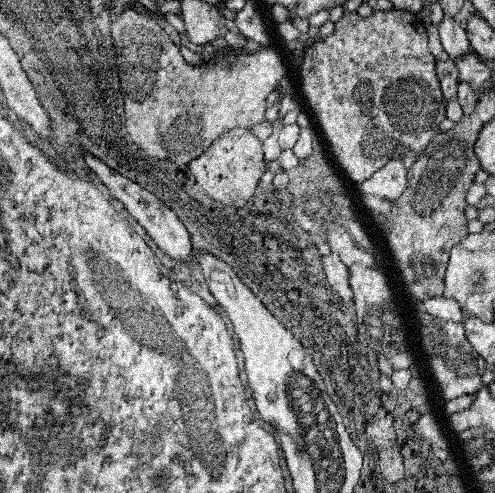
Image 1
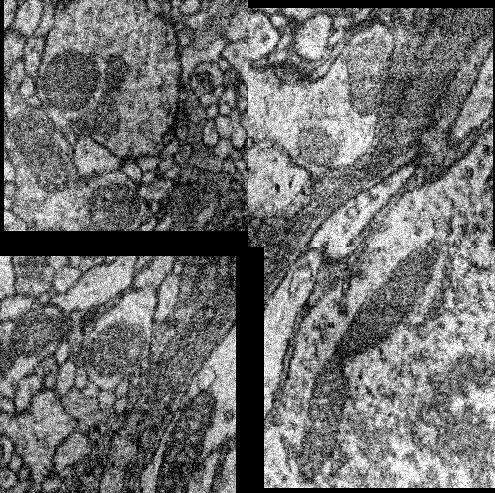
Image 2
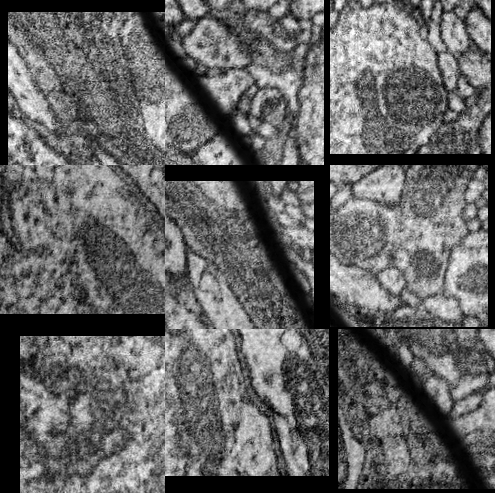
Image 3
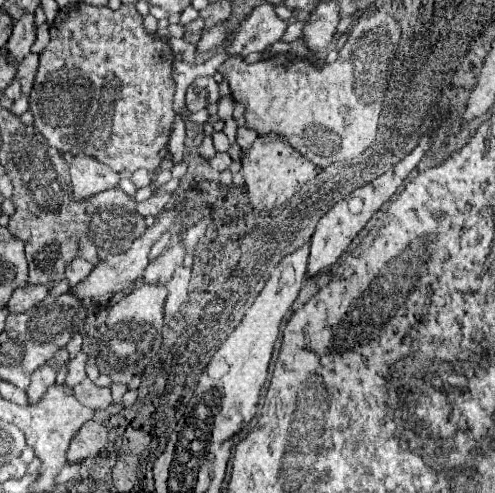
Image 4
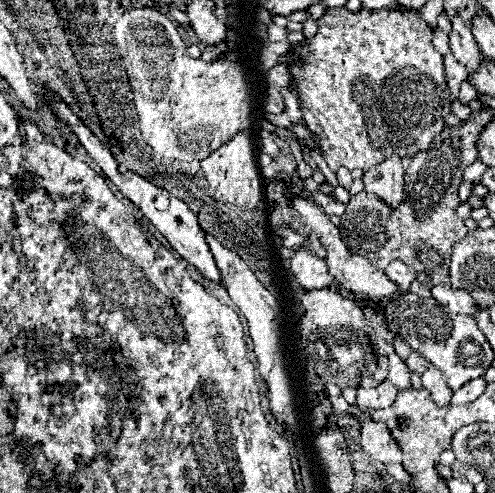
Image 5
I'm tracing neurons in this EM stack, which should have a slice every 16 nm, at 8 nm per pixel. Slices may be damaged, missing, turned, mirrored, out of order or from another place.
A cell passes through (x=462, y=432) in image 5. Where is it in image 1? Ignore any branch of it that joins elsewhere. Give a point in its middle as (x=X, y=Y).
(x=476, y=452)

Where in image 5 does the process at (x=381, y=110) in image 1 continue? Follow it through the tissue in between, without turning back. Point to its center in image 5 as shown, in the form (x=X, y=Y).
(x=373, y=91)

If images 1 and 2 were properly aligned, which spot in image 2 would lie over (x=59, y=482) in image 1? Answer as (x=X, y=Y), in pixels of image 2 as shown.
(x=456, y=478)

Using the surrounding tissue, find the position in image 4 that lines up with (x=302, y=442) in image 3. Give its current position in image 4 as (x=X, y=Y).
(x=203, y=468)

